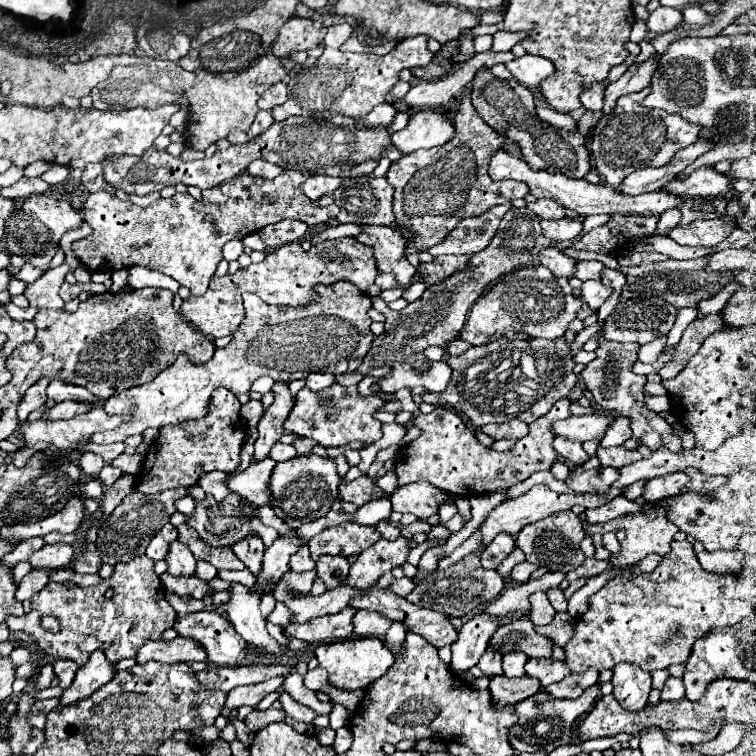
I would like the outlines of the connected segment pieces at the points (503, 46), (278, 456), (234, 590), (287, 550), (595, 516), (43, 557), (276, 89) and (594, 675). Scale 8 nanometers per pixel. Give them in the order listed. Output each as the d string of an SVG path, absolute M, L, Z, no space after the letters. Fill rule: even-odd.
M498 31L498 33L494 35L494 45L492 45L492 49L494 49L494 51L510 51L516 43L524 41L526 37L528 37L528 33L524 33L524 31L520 31L520 33Z
M274 443L274 447L270 449L270 459L274 461L288 461L292 457L296 457L296 451L292 445L284 445L284 443Z
M232 583L228 587L230 599L228 599L228 621L234 625L234 629L260 653L270 655L274 659L282 659L284 653L276 639L270 637L266 631L266 621L260 613L260 595L252 593L248 587L240 583Z
M288 533L278 537L264 553L264 565L262 565L262 579L258 579L260 585L276 585L276 581L290 569L290 557L302 547L302 541L298 533Z
M616 497L612 501L608 501L606 505L602 507L596 507L596 509L586 509L584 515L586 515L586 521L588 523L604 523L604 521L610 521L610 519L616 519L620 515L626 515L626 513L634 513L634 511L640 511L640 509L652 509L654 505L638 505L634 501L628 501L626 497Z
M66 543L44 545L40 551L34 551L30 557L34 569L46 569L46 571L70 567L72 561L74 561L74 547Z
M276 83L258 99L258 107L270 111L270 109L274 109L276 105L280 105L284 101L286 101L286 85L284 83Z
M588 669L584 673L568 673L562 681L544 687L544 691L550 697L556 697L556 699L576 699L588 687L596 685L598 683L598 677L600 677L600 673L596 669Z

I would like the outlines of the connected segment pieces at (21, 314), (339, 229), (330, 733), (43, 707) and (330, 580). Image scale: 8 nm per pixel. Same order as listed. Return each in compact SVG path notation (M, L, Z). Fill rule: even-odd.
M10 301L2 303L2 307L8 311L8 315L10 315L14 321L32 321L32 319L34 319L34 315L38 313L38 309L34 309L34 307L20 309L20 307L16 307L16 305L14 305L14 303L10 303Z
M336 225L336 227L328 227L322 233L318 233L316 237L310 240L311 245L317 245L324 239L340 239L340 237L356 237L362 233L362 225Z
M331 727L318 728L314 736L322 746L331 746L334 742L336 732Z
M57 697L37 701L32 707L28 721L29 723L39 729L44 729L46 725L46 715L56 708L59 704L59 699Z
M322 555L322 559L316 561L318 577L326 583L328 589L334 589L340 583L344 583L344 579L348 577L348 569L350 569L348 559L340 555Z

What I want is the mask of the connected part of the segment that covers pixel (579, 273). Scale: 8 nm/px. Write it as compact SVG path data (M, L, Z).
M580 261L576 263L576 271L574 277L578 277L580 281L588 281L588 279L600 279L604 265L600 261Z

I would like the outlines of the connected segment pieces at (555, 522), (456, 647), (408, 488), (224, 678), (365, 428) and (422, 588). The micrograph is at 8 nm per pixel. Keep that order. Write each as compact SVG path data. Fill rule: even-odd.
M560 511L556 515L550 515L542 521L536 521L532 525L526 525L516 539L516 545L524 551L526 561L538 565L538 567L548 567L550 571L572 571L578 565L584 563L584 553L580 551L580 541L584 539L584 529L580 517L576 517L572 511Z
M476 615L474 619L466 621L460 629L458 641L452 645L450 669L456 673L472 669L482 657L482 651L486 651L494 631L496 623L492 621L490 615Z
M418 481L398 487L398 491L390 499L392 509L400 513L414 513L418 519L426 519L438 511L440 503L448 501L448 495L426 481Z
M244 665L244 667L208 667L206 671L196 673L198 681L208 689L222 689L228 693L238 685L252 685L266 681L270 677L288 675L292 667L286 665Z
M334 383L322 391L310 391L300 389L296 395L294 409L290 411L284 427L300 437L310 437L318 441L324 447L338 447L348 445L352 441L378 441L382 437L380 421L372 415L384 405L384 401L378 395L364 397L358 393L356 385L342 387L340 383Z
M468 555L462 561L450 565L448 569L428 575L420 585L414 587L410 595L406 595L406 599L420 607L430 607L434 611L440 611L448 617L464 617L478 605L494 601L502 589L504 589L504 579L496 571L484 569L478 555Z

